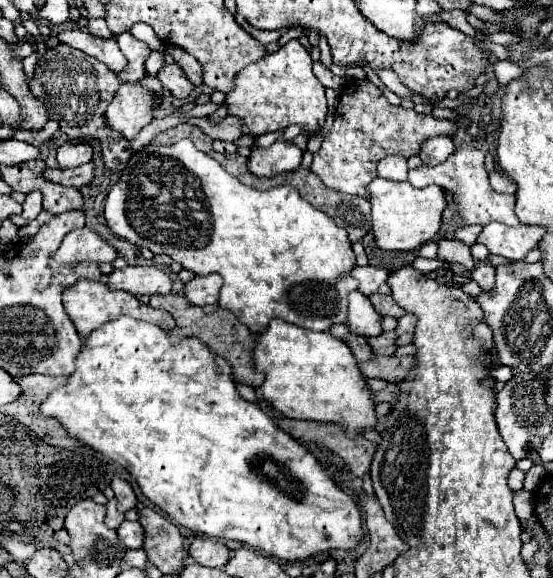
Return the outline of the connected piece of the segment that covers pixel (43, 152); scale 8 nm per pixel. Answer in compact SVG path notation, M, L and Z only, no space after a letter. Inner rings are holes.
M54 140L44 142L38 150L40 150L40 160L44 160L46 166L60 170L60 164L56 162L56 144L54 144Z

